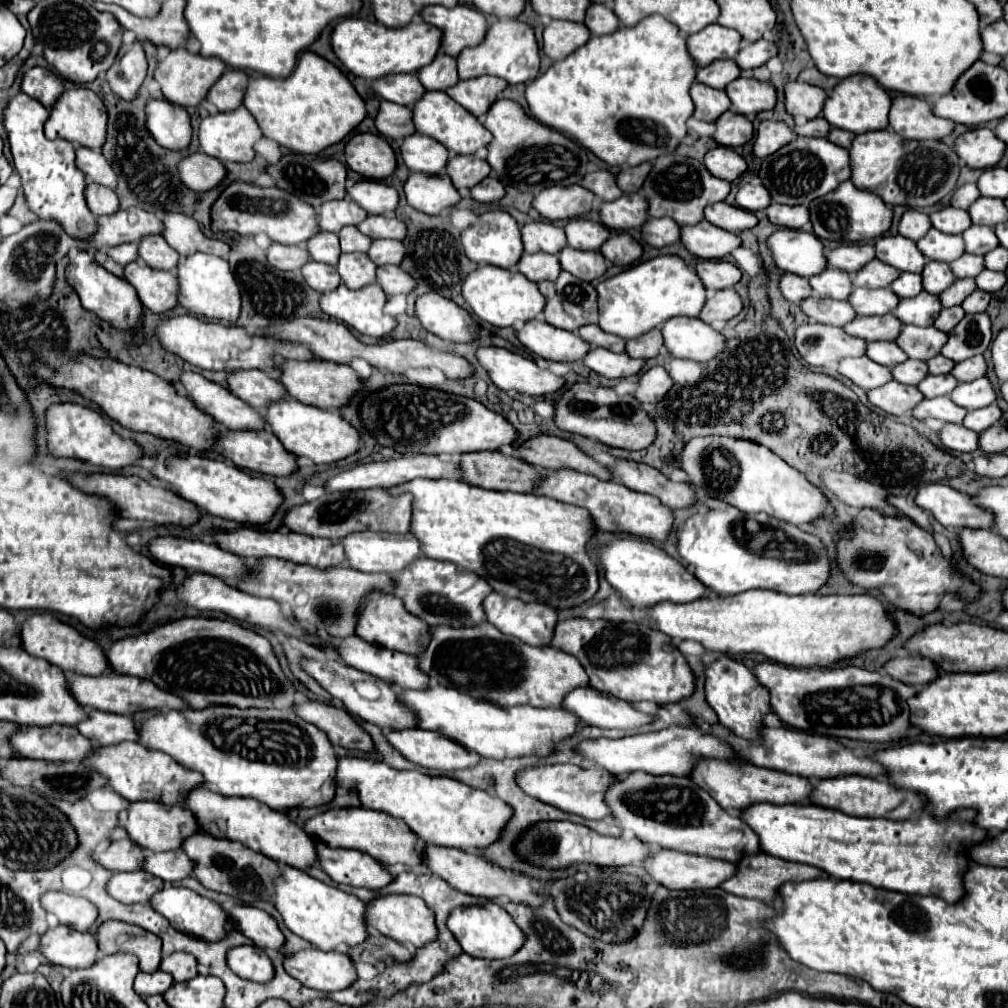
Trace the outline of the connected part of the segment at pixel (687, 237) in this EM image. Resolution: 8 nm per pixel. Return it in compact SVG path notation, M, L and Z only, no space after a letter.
M702 221L694 227L682 227L682 243L700 259L724 259L742 245L742 239L708 221Z

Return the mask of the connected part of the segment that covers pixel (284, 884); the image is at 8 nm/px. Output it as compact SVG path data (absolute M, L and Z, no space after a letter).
M282 867L282 875L276 879L274 905L284 917L286 927L310 941L322 951L336 951L344 947L356 947L368 939L366 929L366 903L356 895L344 893L338 887L330 887L300 869Z

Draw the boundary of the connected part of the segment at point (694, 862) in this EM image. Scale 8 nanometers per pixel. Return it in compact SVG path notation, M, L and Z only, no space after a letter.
M672 849L654 851L646 861L646 869L654 881L658 881L660 885L668 889L716 889L738 873L738 867L734 863L712 859L712 857L688 855L688 853L680 853Z

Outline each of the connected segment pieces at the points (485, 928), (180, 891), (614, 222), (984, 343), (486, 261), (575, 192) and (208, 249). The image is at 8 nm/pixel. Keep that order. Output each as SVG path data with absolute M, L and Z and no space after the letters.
M488 903L484 907L458 907L458 911L450 915L448 927L462 945L464 953L480 959L506 959L514 955L518 949L522 949L522 945L526 943L524 931L518 925L514 925L514 919L496 903Z
M170 887L170 889L162 889L158 891L154 897L152 897L152 907L162 913L170 925L178 931L186 931L188 935L194 935L198 939L206 939L206 941L220 941L228 935L226 931L226 925L230 923L230 917L228 913L222 909L220 903L208 899L208 897L202 897L190 889L184 889L184 887Z
M624 193L616 201L608 201L600 205L602 223L614 231L640 229L648 219L648 199L640 193L632 193L630 197Z
M986 313L966 315L962 323L948 335L948 343L942 349L942 355L952 359L954 363L970 359L974 355L982 355L992 341L990 317Z
M490 211L490 213L480 215L480 223L462 231L462 245L464 245L466 255L474 263L478 263L478 265L498 265L502 269L514 267L524 253L520 229L518 229L516 221L506 211Z
M582 185L570 187L546 187L534 199L532 207L546 217L548 221L562 221L562 219L576 219L592 209L594 193L586 191Z
M170 213L164 217L164 237L170 247L174 247L180 255L188 257L198 251L202 253L212 253L218 257L228 257L230 247L224 241L210 239L202 233L200 225L182 213Z

